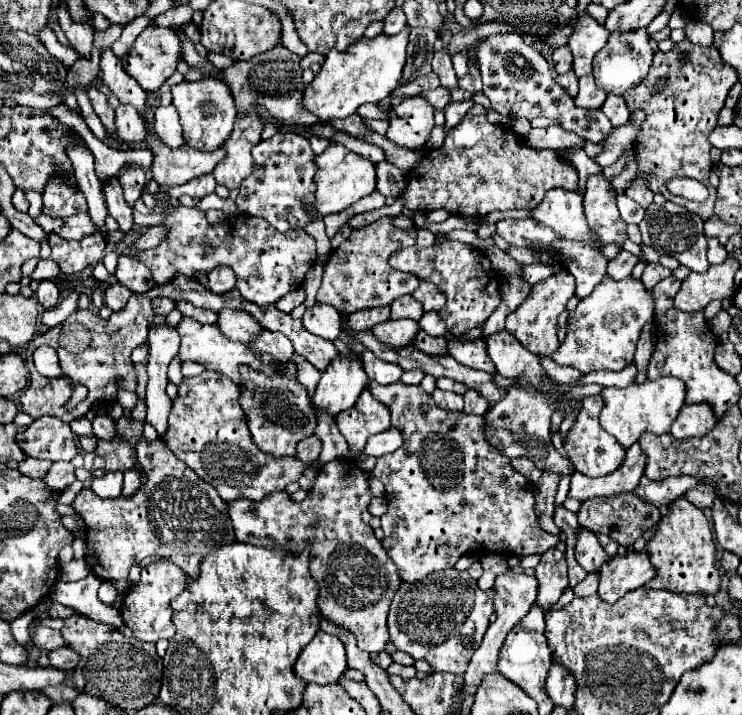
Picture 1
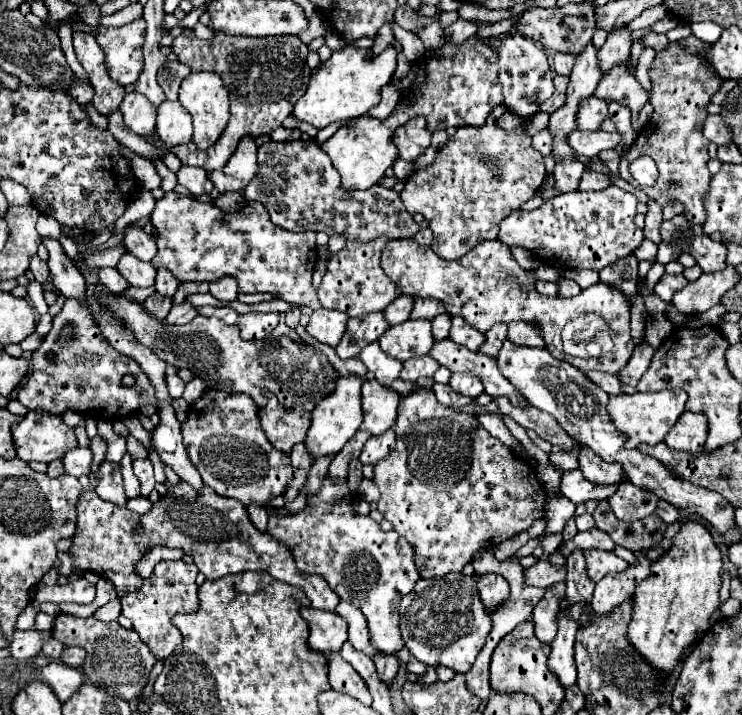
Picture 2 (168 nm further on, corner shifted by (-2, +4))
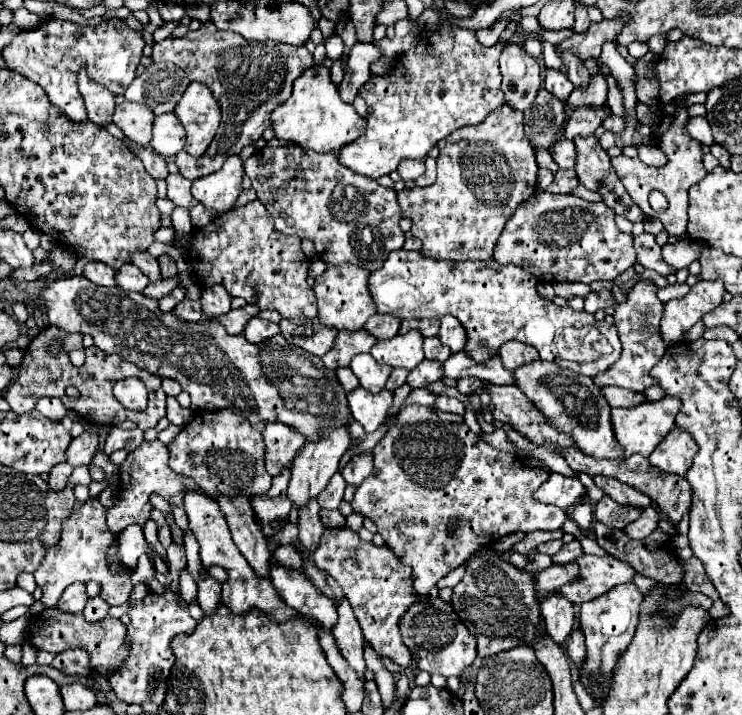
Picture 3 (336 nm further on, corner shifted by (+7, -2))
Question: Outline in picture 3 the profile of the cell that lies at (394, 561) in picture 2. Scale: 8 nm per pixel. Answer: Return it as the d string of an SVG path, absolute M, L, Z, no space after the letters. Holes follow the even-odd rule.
M327 528L319 546L311 552L311 560L319 570L325 570L329 576L333 576L343 588L343 594L347 596L371 648L383 658L391 658L399 666L409 666L413 658L399 636L397 622L407 606L417 600L411 568L405 566L389 546L363 542L351 528Z

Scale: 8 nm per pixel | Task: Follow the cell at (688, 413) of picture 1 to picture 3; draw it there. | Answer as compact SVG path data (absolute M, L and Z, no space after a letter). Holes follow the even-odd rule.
M675 426L663 438L663 442L655 448L655 452L649 456L649 460L653 466L657 466L665 472L685 476L695 452L697 452L697 444L695 444L695 440L691 440L691 434L687 434L683 428Z

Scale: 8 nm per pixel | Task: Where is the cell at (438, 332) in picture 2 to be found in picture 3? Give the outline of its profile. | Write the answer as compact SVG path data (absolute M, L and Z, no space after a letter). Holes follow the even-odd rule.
M429 336L429 338L425 338L423 348L425 348L425 358L429 358L429 360L439 360L439 362L445 362L445 360L451 356L449 348L441 344L439 336Z

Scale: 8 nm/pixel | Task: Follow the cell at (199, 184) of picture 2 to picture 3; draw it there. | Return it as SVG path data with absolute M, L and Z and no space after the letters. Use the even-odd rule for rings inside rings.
M181 174L167 176L167 198L173 204L185 206L185 208L193 208L197 204L197 200L191 194L191 180L183 178Z

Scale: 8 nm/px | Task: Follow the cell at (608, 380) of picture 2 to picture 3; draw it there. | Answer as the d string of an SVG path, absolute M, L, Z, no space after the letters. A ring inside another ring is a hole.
M605 386L603 388L603 396L607 398L609 406L637 406L641 402L645 402L645 396L639 394L639 392L627 392L627 390L621 390L621 388L609 388Z

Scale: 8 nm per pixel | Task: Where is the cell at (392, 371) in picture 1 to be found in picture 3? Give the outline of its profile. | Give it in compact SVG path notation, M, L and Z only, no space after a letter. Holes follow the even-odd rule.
M359 354L351 360L353 374L359 378L361 386L373 394L381 392L385 388L385 382L391 374L391 368L383 368L383 364L379 364L371 354Z

